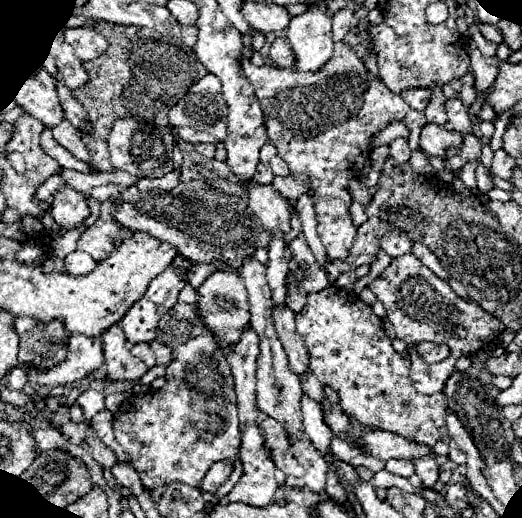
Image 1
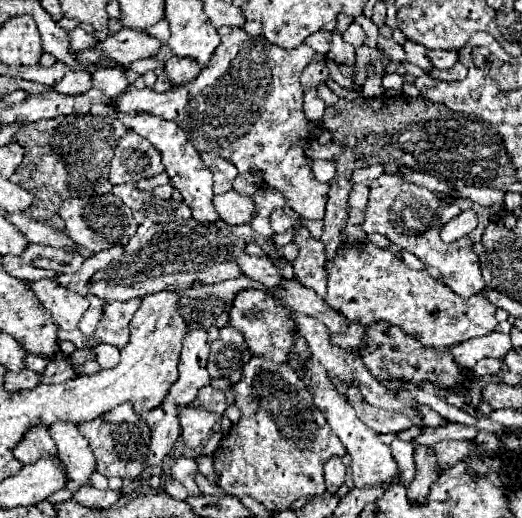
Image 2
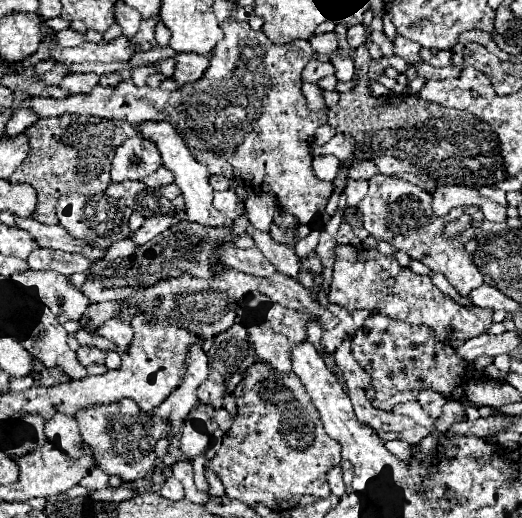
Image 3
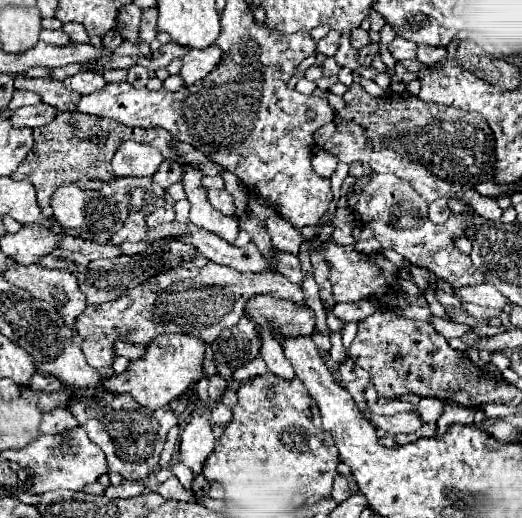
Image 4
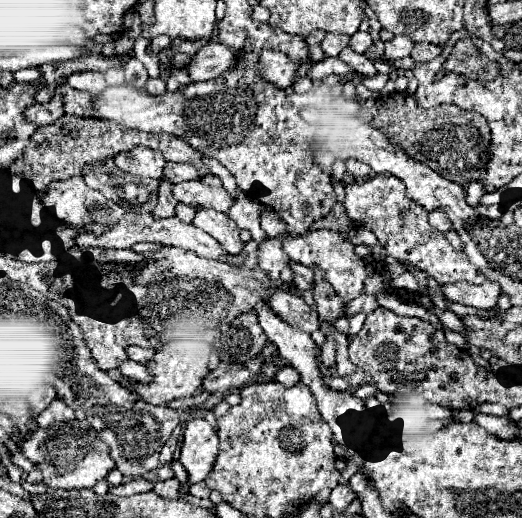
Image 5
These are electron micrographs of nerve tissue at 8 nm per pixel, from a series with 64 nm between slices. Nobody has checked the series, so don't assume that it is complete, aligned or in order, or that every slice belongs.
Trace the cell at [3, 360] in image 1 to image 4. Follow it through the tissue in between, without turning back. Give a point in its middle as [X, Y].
[58, 421]

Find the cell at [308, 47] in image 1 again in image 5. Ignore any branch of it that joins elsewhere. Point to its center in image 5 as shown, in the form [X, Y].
[187, 10]

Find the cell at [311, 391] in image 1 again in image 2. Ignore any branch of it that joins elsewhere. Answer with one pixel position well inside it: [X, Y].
[354, 338]

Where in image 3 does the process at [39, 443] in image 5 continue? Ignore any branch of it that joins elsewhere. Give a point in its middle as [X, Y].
[46, 472]

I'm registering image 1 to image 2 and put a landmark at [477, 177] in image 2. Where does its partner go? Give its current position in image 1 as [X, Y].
[489, 298]

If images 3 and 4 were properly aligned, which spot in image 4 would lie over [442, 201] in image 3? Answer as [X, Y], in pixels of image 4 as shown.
[442, 201]

